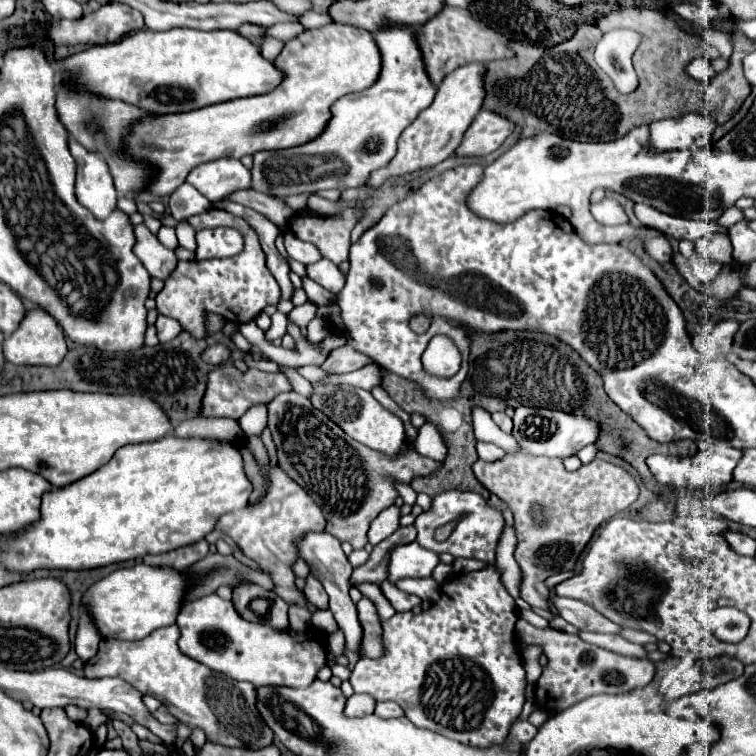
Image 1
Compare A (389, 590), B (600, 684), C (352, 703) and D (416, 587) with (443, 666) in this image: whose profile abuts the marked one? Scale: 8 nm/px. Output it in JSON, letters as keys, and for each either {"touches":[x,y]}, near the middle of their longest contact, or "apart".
{"A":{"touches":[403,611]},"B":{"touches":[514,629]},"C":{"touches":[367,693]},"D":{"touches":[438,594]}}

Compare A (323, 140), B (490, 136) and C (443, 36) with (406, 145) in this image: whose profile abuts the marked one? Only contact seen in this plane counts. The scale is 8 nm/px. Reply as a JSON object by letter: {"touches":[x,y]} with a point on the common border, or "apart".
{"A":{"touches":[401,134]},"B":{"touches":[465,132]},"C":{"touches":[460,67]}}

